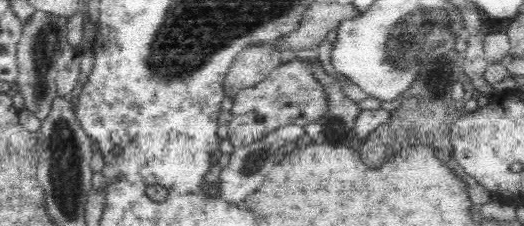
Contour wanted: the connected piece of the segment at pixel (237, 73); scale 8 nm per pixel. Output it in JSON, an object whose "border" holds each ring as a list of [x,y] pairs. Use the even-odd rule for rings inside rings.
{"border":[[[272,43],[245,47],[235,57],[223,83],[228,97],[234,97],[241,89],[260,83],[282,64],[280,51]]]}

